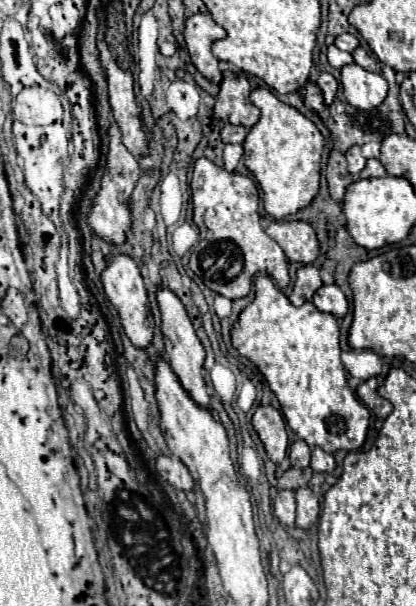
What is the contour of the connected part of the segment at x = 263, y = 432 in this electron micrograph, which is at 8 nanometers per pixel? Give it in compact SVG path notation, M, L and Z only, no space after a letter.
M259 405L253 413L251 423L267 451L267 457L273 463L281 463L287 453L287 445L289 445L287 443L287 425L285 425L281 411L271 405L267 405L267 407Z

